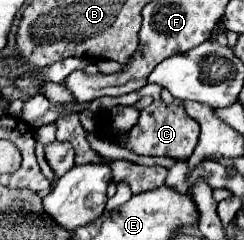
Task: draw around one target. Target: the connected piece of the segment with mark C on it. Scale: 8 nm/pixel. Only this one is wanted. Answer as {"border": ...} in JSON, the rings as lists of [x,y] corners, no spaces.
{"border":[[[155,100],[151,106],[141,110],[137,126],[133,126],[127,148],[145,154],[145,156],[175,156],[175,158],[189,158],[197,146],[199,138],[199,124],[185,112],[185,106],[181,100],[173,100],[173,104],[165,104],[161,100]]]}

